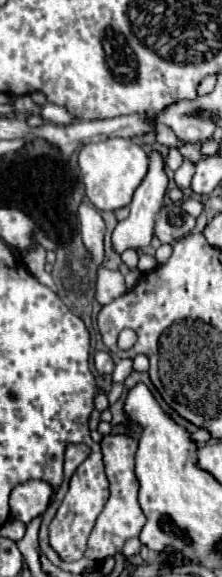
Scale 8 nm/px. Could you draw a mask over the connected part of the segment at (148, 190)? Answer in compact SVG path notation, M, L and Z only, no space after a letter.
M154 150L152 152L152 158L150 158L150 170L146 174L146 178L142 180L142 184L138 186L138 190L134 192L134 198L130 202L130 216L122 222L118 222L118 226L114 228L114 234L112 234L112 244L114 244L114 250L116 252L124 252L128 248L132 250L138 250L146 244L150 244L152 236L154 236L154 220L158 216L158 210L162 208L162 200L164 200L164 194L166 194L166 186L168 186L168 178L166 178L166 172L164 172L164 164L162 164L162 158L160 154Z

